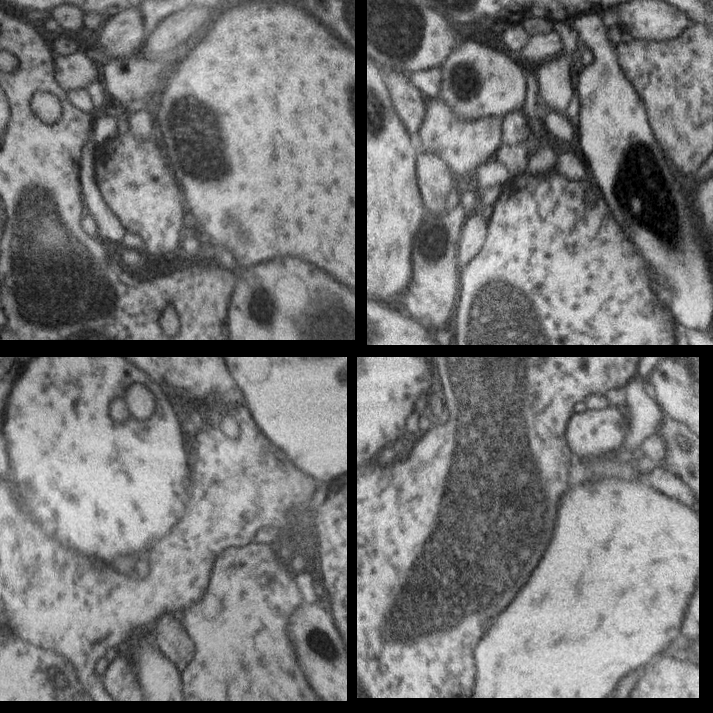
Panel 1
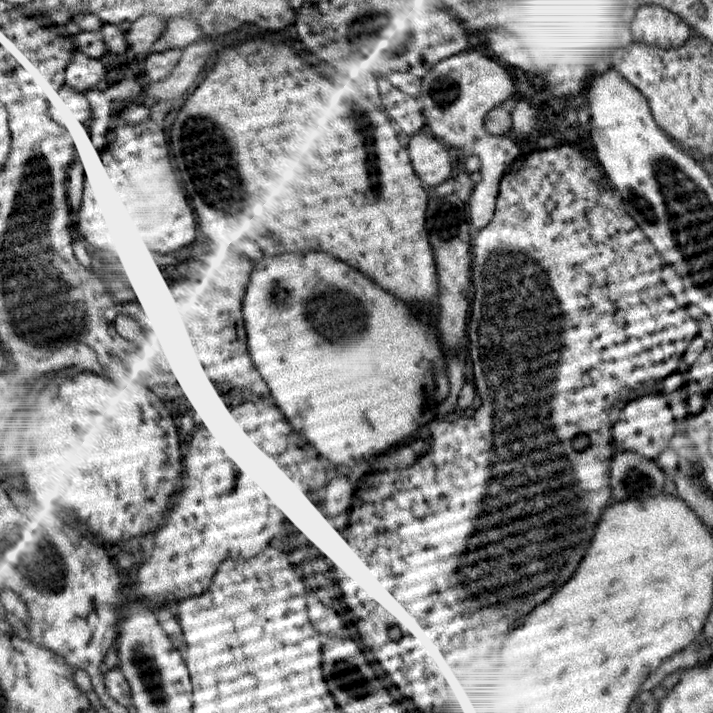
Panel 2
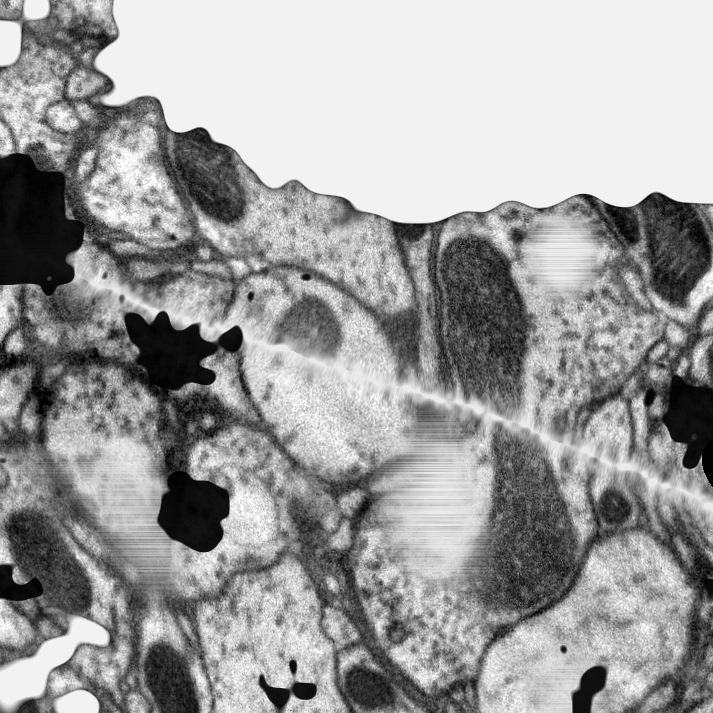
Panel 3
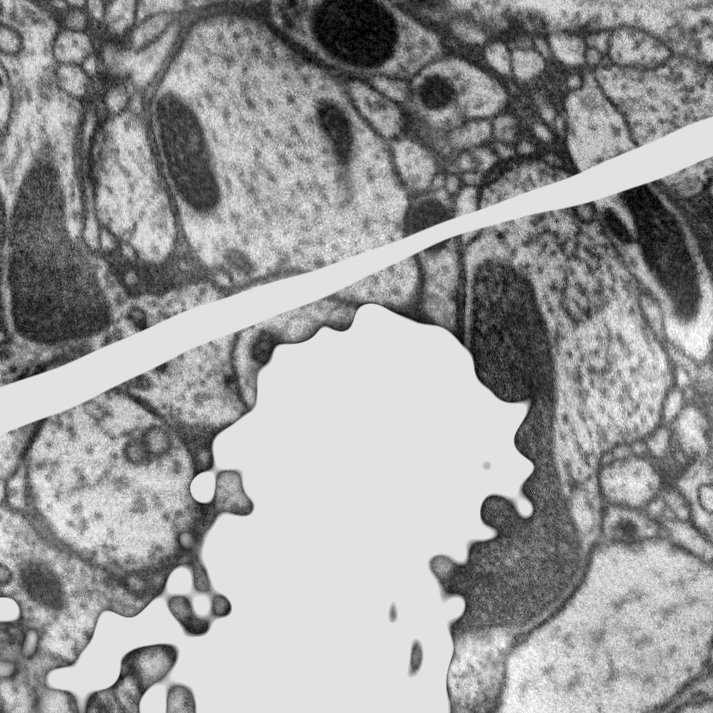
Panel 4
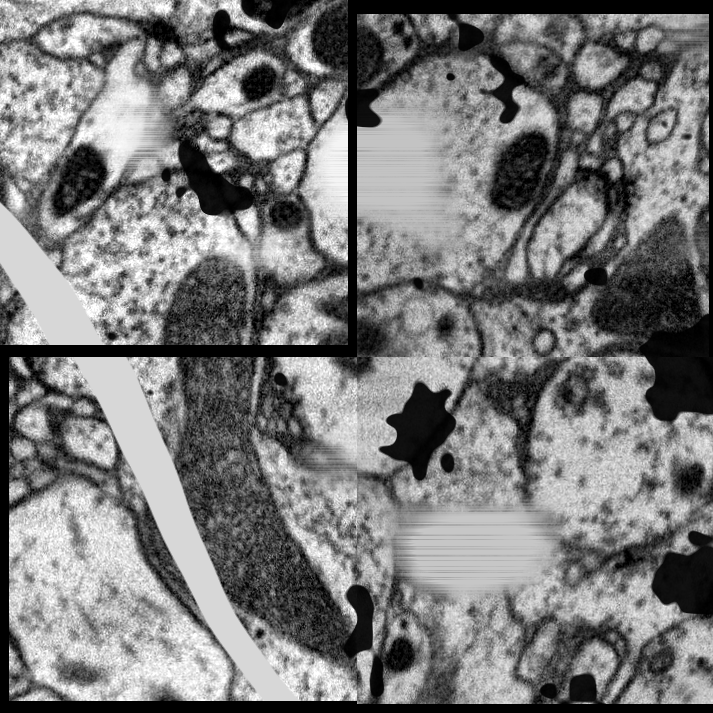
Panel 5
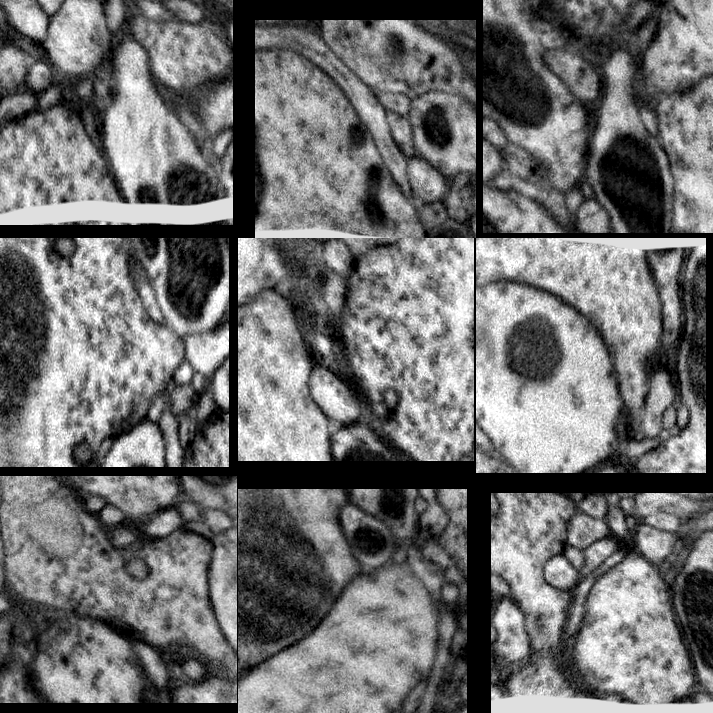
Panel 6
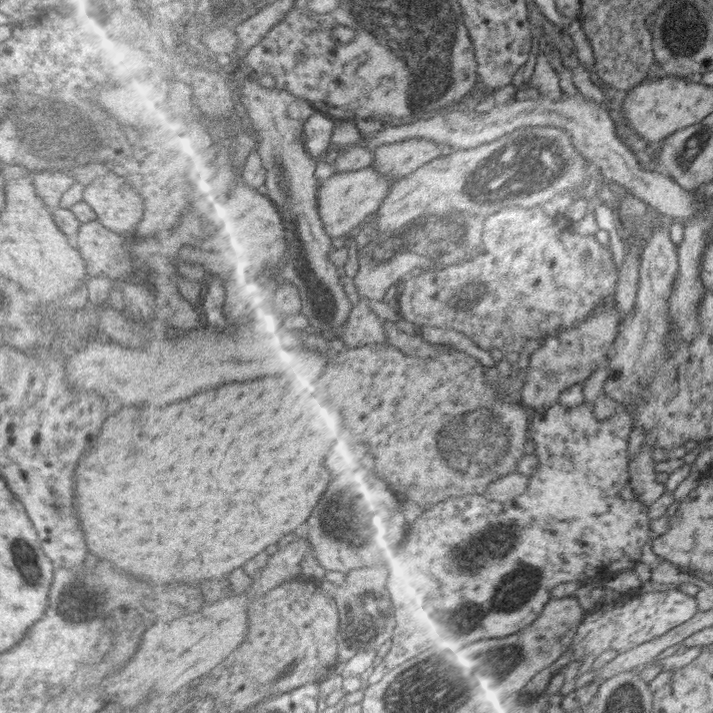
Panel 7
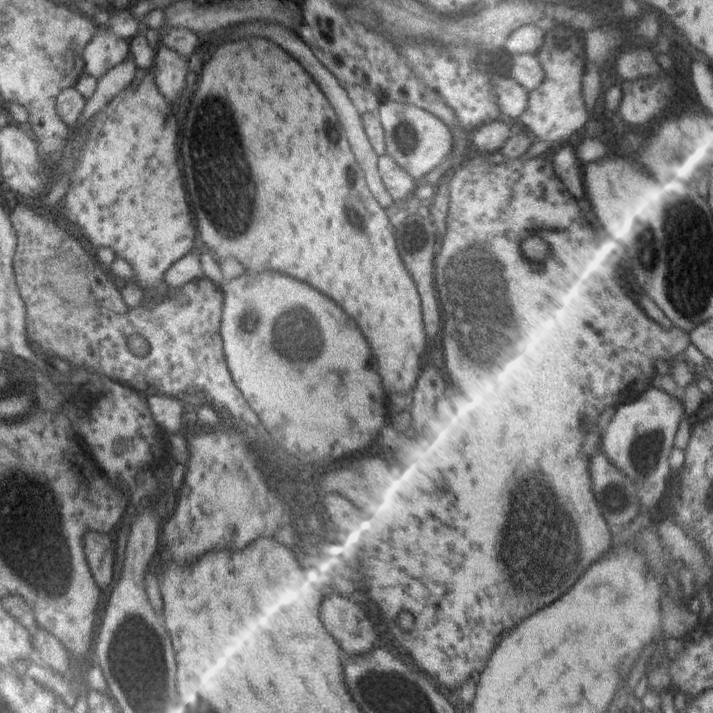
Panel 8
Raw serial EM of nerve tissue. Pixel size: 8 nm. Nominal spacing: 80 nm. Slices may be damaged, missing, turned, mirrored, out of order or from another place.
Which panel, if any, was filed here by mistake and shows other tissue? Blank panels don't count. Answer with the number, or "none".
7

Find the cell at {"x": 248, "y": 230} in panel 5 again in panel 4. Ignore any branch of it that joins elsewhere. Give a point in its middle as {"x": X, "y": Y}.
{"x": 465, "y": 206}

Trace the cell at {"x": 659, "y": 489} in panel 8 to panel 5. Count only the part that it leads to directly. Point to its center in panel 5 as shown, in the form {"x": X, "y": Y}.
{"x": 87, "y": 439}

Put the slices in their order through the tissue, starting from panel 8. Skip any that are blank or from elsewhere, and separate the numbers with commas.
8, 6, 3, 2, 4, 1, 5

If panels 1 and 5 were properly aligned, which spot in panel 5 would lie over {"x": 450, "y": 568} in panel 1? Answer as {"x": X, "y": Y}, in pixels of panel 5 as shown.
{"x": 272, "y": 568}

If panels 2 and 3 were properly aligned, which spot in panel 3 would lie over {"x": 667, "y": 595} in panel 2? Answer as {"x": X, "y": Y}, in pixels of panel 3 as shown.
{"x": 651, "y": 633}

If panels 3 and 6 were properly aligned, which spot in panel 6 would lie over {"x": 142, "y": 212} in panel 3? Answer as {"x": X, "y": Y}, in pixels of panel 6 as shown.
{"x": 647, "y": 665}

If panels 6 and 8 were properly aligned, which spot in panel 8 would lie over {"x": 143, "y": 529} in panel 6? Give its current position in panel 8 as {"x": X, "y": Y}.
{"x": 158, "y": 281}

